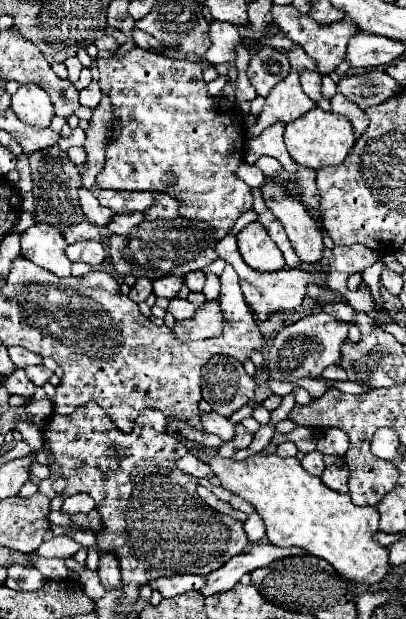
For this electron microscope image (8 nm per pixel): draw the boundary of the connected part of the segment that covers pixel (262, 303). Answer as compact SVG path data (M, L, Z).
M228 234L226 238L222 238L216 246L216 252L220 258L224 258L228 264L234 266L234 270L238 272L240 276L240 284L242 284L242 292L244 292L244 298L250 306L250 310L256 314L258 320L266 320L266 316L270 312L276 312L276 310L296 310L304 296L306 296L306 288L308 284L322 284L326 280L326 270L318 264L314 266L312 270L300 270L300 268L284 268L284 270L276 270L272 274L260 274L258 270L254 272L242 258L240 258L240 252L238 252L238 246L236 246L236 238L232 234Z

